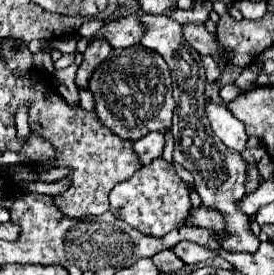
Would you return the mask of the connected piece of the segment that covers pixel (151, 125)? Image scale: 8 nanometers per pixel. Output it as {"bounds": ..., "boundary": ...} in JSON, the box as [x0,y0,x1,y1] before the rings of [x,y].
{"bounds":[89,45,175,141],"boundary":[[[141,45],[111,51],[105,65],[97,67],[89,89],[95,97],[97,117],[117,137],[137,141],[151,131],[165,133],[171,127],[175,101],[171,95],[171,71],[161,55]]]}

